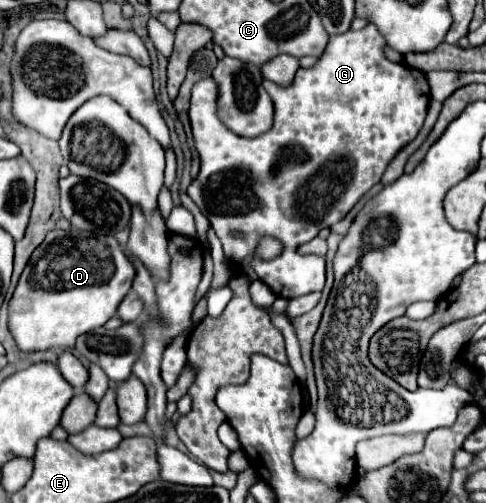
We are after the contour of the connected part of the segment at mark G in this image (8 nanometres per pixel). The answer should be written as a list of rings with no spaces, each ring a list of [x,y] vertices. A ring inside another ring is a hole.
[[[369,23],[361,31],[333,35],[321,59],[309,69],[299,69],[291,85],[281,87],[273,81],[264,80],[263,87],[273,97],[275,121],[267,133],[253,139],[235,135],[217,119],[218,87],[213,77],[205,77],[193,85],[189,117],[195,147],[201,155],[201,171],[189,185],[187,193],[213,225],[225,257],[231,263],[237,263],[237,259],[247,261],[257,277],[279,297],[293,299],[313,291],[323,291],[325,257],[299,255],[297,247],[311,241],[323,227],[331,227],[341,221],[355,203],[381,181],[389,161],[401,147],[417,137],[425,121],[429,107],[429,83],[425,73],[405,63],[389,61],[385,57],[385,45],[385,37],[373,23]],[[261,237],[279,239],[283,243],[283,251],[271,261],[257,259],[255,249]]]

